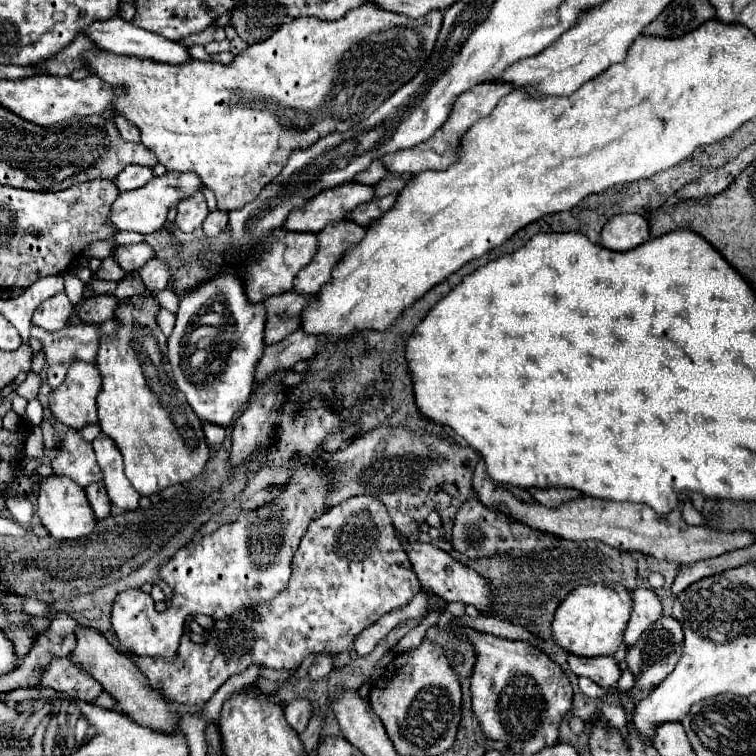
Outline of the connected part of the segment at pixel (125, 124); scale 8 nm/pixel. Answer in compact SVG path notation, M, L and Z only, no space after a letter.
M116 115L112 121L114 121L114 125L118 125L118 129L120 129L118 133L120 133L122 139L126 139L126 141L140 141L140 131L138 131L138 127L134 123L130 123L128 119L124 119L120 115Z

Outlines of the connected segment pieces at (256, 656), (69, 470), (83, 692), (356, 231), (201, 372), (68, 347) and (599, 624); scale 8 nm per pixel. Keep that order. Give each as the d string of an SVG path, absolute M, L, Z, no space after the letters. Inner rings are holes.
M364 495L350 497L348 501L328 509L318 519L314 519L314 523L310 523L306 535L302 535L298 551L294 553L290 583L286 591L280 591L270 603L256 603L254 607L234 611L230 619L214 621L212 629L208 629L204 645L196 645L184 635L178 647L178 655L170 663L166 663L166 659L146 659L136 655L132 659L150 679L150 683L164 691L166 697L170 695L174 701L184 705L204 705L228 677L242 673L252 663L268 669L296 671L308 655L336 655L342 651L352 651L354 639L366 627L374 625L392 609L406 605L420 589L420 581L416 579L410 561L402 551L384 503Z
M70 429L58 441L58 455L52 459L52 469L58 475L74 479L80 487L90 483L102 483L102 471L98 467L92 445L80 435L80 431Z
M70 655L52 659L52 663L42 673L42 687L52 687L88 703L92 703L102 693L102 687L80 667L76 667L70 661Z
M352 221L330 223L330 227L324 227L318 233L318 251L314 259L294 279L294 291L302 291L302 295L314 295L324 283L330 281L334 263L338 263L346 247L362 241L364 235L366 227Z
M226 271L180 299L176 327L168 339L168 361L178 389L202 421L226 427L250 399L254 371L264 349L264 323L264 305L246 301L242 279L234 271ZM216 301L226 307L220 315L210 311Z
M76 323L54 333L32 327L32 337L44 345L44 355L48 365L46 383L50 385L50 389L62 383L74 359L92 363L96 359L98 341L100 341L98 325L86 325L86 323Z
M582 585L576 587L570 597L566 597L554 615L552 621L552 639L568 655L578 657L598 657L614 655L622 643L626 623L632 613L630 591L622 585Z

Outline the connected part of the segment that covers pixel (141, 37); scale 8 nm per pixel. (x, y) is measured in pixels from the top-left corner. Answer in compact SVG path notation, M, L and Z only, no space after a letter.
M122 17L116 19L106 19L106 23L92 23L86 29L86 37L96 43L100 49L110 51L110 53L118 53L118 55L134 55L140 59L152 59L152 61L160 61L160 63L184 63L190 59L188 51L184 45L170 41L170 39L162 39L162 35L154 35L150 31L144 31L140 27L136 27L132 21L124 21Z

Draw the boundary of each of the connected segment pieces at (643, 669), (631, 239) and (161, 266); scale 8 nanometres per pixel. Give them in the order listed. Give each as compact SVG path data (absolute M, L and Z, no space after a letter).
M666 615L658 617L654 627L650 627L642 633L638 643L634 643L634 647L630 647L626 653L628 669L638 675L638 689L656 687L672 673L678 659L682 657L682 643L684 643L682 625L674 617L666 617Z
M636 213L614 215L600 233L600 243L612 251L630 251L648 239L648 221Z
M154 257L146 263L146 267L140 267L138 269L138 275L142 279L142 283L146 285L148 291L160 291L160 289L166 289L168 287L168 281L170 281L170 269L168 269L168 263Z

